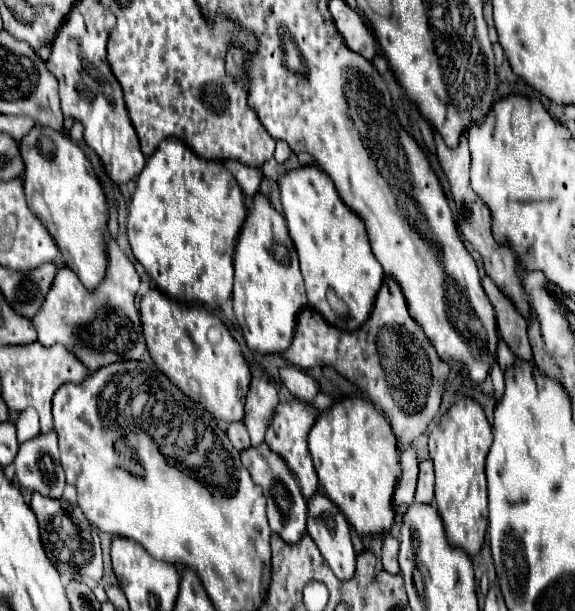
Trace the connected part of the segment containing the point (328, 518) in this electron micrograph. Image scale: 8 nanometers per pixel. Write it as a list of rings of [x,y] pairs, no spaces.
[[[316,493],[314,499],[308,501],[308,535],[318,545],[320,553],[324,555],[324,559],[330,565],[330,569],[334,571],[334,575],[340,581],[348,581],[348,579],[354,577],[356,553],[354,553],[354,547],[352,547],[352,541],[350,541],[348,521],[340,513],[340,509],[330,503],[330,499],[324,493]]]

